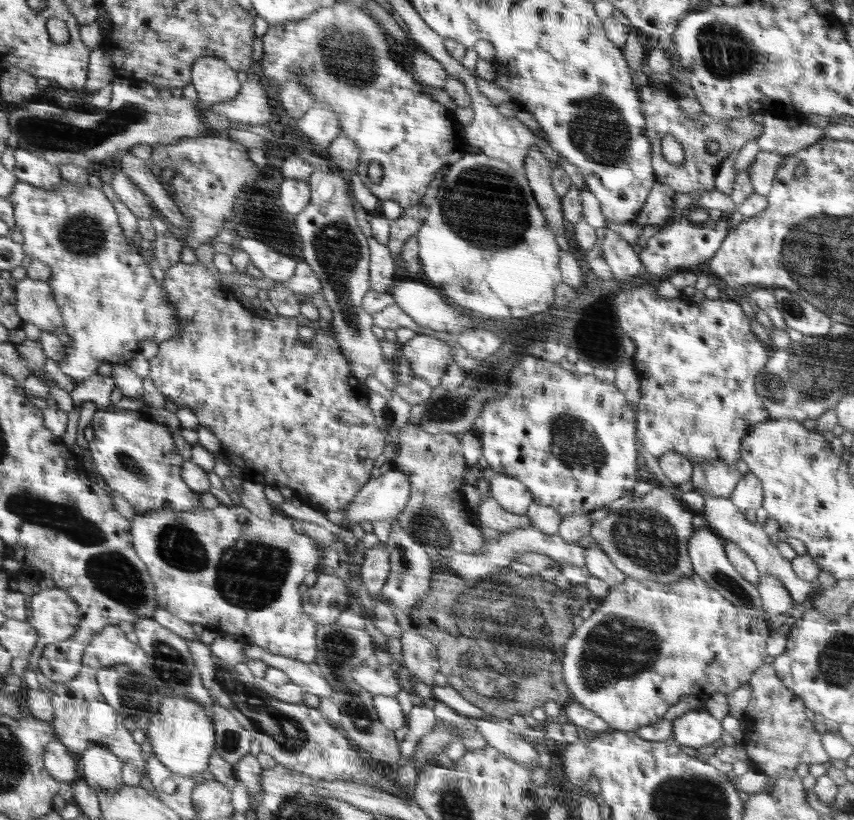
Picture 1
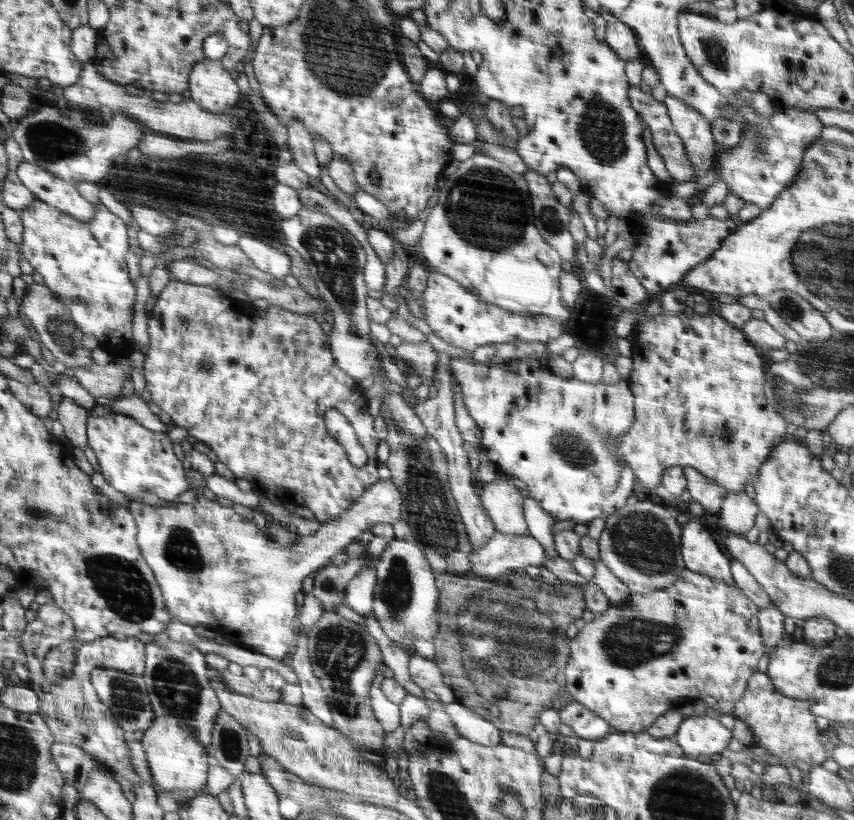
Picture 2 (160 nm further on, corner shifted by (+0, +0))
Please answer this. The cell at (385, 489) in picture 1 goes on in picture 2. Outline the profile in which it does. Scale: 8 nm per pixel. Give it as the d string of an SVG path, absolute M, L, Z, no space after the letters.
M379 479L344 514L321 524L312 535L299 536L289 546L272 542L256 528L254 521L243 518L232 507L204 496L198 496L192 504L175 503L159 507L132 501L129 509L135 517L139 549L154 571L166 599L167 610L175 615L176 620L194 628L213 628L225 635L228 643L282 660L288 654L295 654L300 632L308 634L322 615L322 608L296 607L296 592L302 590L302 580L330 564L334 555L344 552L348 544L373 524L393 525L400 518L401 506L402 497L396 485L391 479Z

